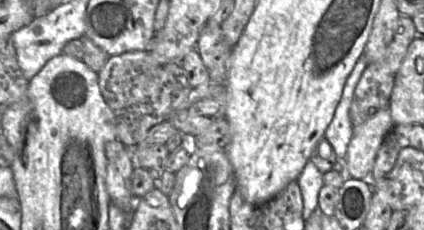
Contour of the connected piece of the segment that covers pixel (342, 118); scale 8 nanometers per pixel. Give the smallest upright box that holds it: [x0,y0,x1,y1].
[324,55,367,159]

